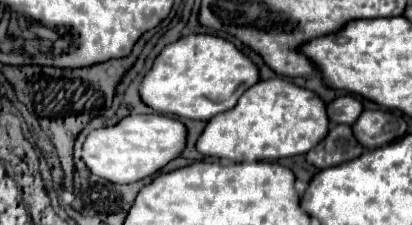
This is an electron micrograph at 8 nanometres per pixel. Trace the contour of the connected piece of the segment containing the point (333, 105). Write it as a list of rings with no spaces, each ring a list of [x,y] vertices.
[[[340,96],[326,104],[326,114],[330,124],[352,124],[362,112],[362,102],[354,96]]]

